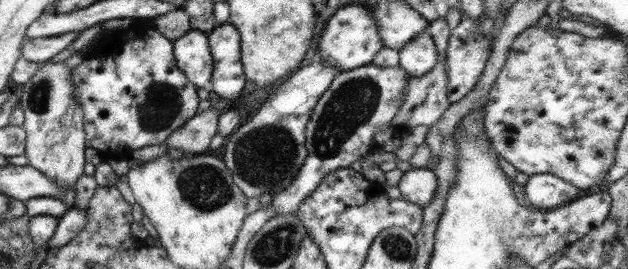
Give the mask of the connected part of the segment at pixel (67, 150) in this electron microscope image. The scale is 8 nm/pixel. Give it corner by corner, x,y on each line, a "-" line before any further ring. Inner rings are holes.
42,62
40,68
22,85
16,106
23,111
21,128
25,131
26,164
42,172
60,190
74,185
84,167
84,130
82,108
72,96
71,69
63,63

